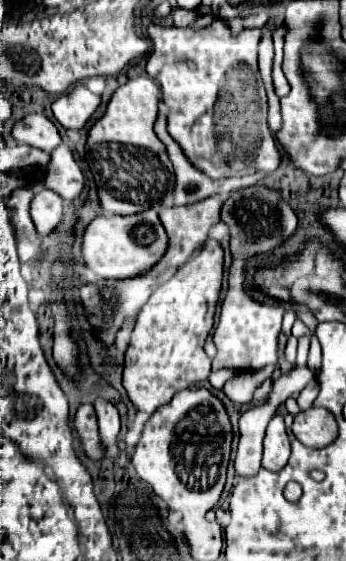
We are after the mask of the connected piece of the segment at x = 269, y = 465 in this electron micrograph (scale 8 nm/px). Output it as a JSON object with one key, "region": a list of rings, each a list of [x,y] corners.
{"region":[[[276,415],[266,429],[262,467],[278,473],[288,463],[288,457],[290,457],[290,441],[288,441],[288,435],[284,429],[284,419],[282,419],[282,415]]]}

